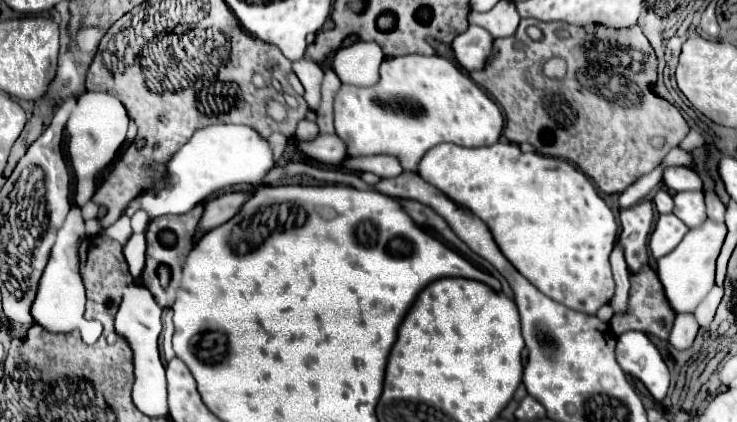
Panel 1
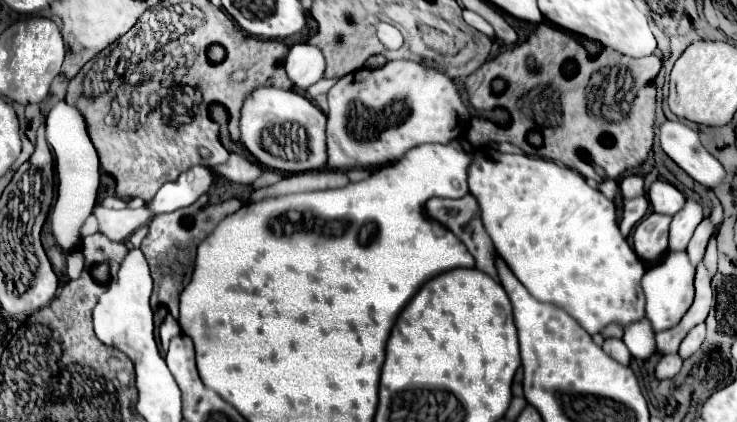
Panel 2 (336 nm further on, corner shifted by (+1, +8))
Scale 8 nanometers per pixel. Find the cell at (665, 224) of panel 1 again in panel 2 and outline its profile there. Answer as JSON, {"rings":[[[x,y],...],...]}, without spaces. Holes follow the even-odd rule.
{"rings":[[[649,214],[645,220],[639,222],[639,226],[633,232],[633,244],[635,244],[635,252],[641,260],[647,262],[655,262],[659,260],[667,248],[669,248],[669,224],[671,224],[671,216],[667,214]]]}

